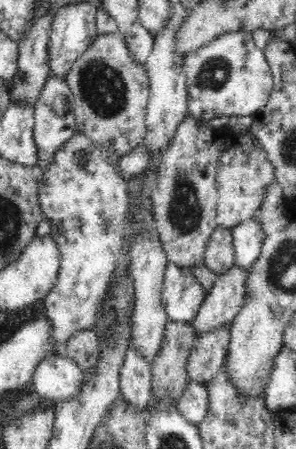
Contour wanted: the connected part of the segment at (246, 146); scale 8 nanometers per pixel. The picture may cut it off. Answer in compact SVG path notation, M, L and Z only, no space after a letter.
M229 125L220 128L211 128L211 133L205 130L209 145L220 145L218 159L218 203L217 225L228 228L230 231L244 220L254 218L254 214L261 206L266 188L274 182L275 169L267 158L266 150L261 146L256 136L248 131L235 132Z

